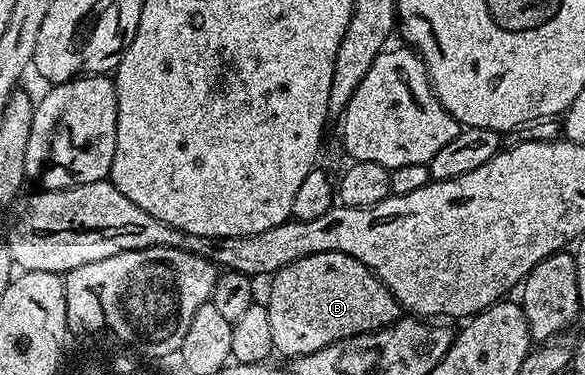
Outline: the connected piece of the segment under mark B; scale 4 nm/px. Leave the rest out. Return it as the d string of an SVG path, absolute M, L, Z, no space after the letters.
M326 252L313 254L280 268L270 277L271 293L265 297L269 326L273 333L273 346L278 355L294 358L313 354L313 350L321 350L333 342L343 340L346 336L356 336L362 332L374 332L395 323L400 319L401 309L395 296L378 280L375 273L370 272L364 264L357 262L349 254Z

